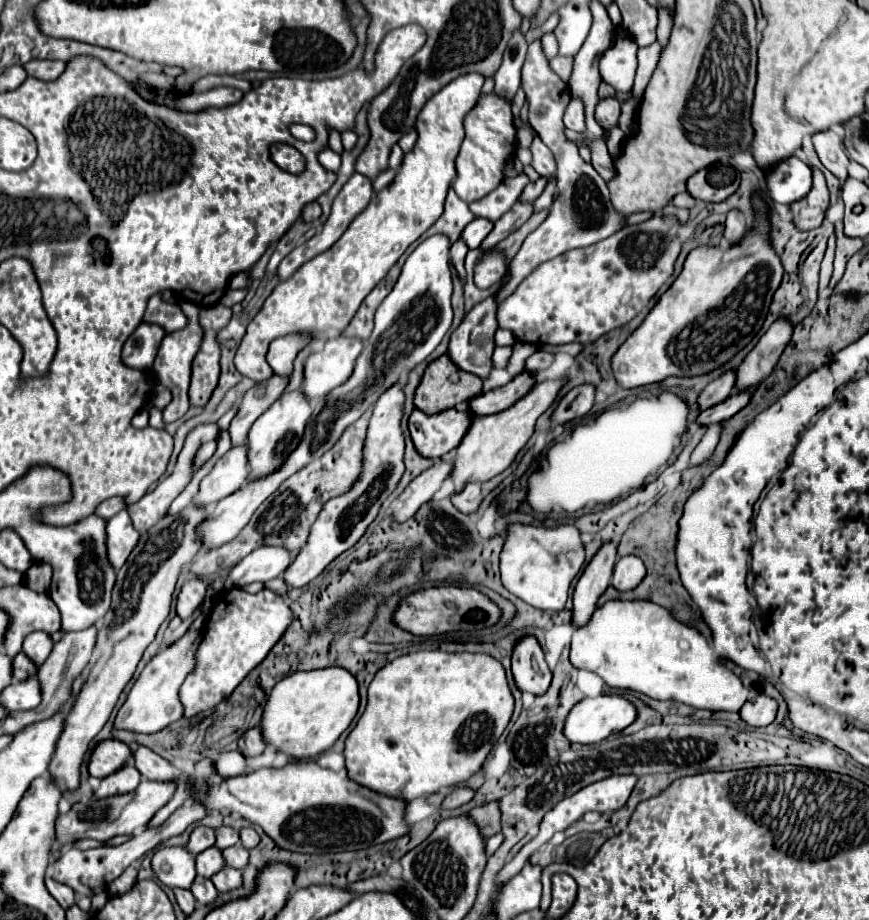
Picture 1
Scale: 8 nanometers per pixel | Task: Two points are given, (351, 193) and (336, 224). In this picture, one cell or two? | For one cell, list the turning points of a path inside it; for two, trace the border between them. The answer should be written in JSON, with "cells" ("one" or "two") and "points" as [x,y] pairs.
{"cells":"one","points":[[344,217]]}

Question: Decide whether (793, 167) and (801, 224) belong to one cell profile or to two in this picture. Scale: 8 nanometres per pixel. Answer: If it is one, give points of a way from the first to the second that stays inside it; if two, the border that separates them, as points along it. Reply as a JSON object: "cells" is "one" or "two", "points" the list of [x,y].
{"cells":"two","points":[[789,205],[802,200],[804,196],[807,196],[807,193],[810,193],[811,185],[813,185],[813,168]]}

